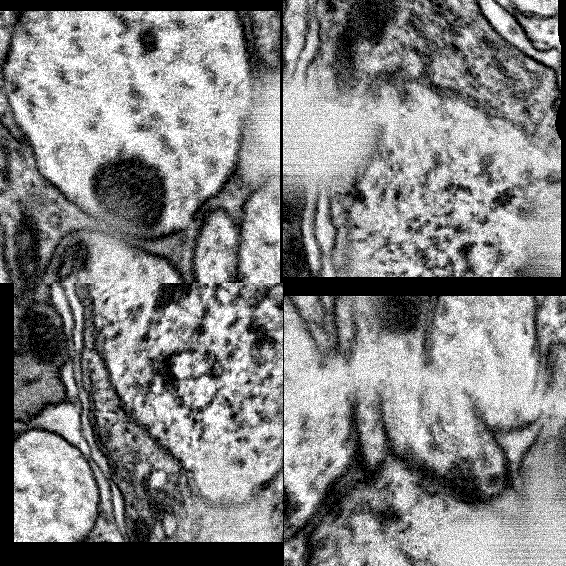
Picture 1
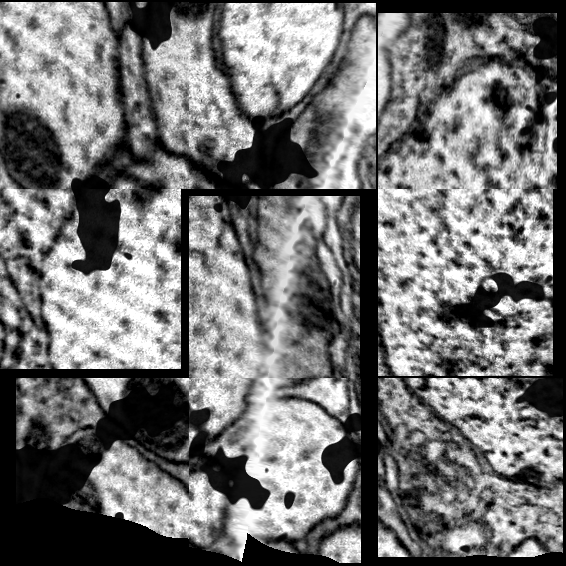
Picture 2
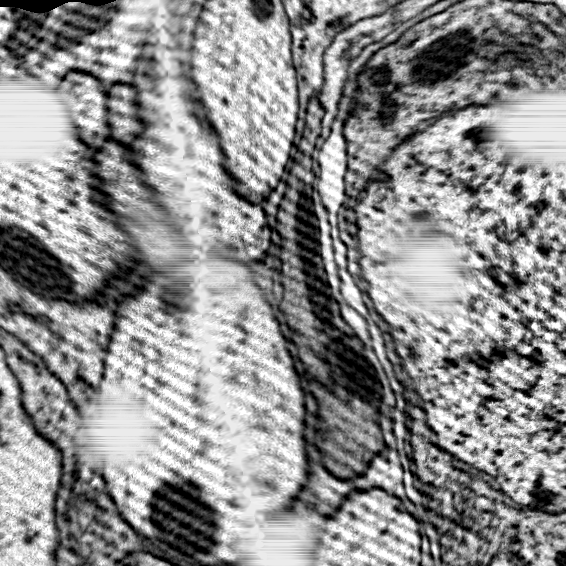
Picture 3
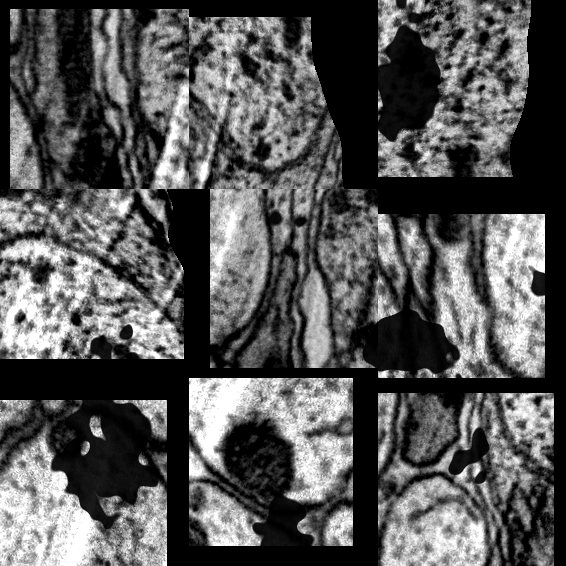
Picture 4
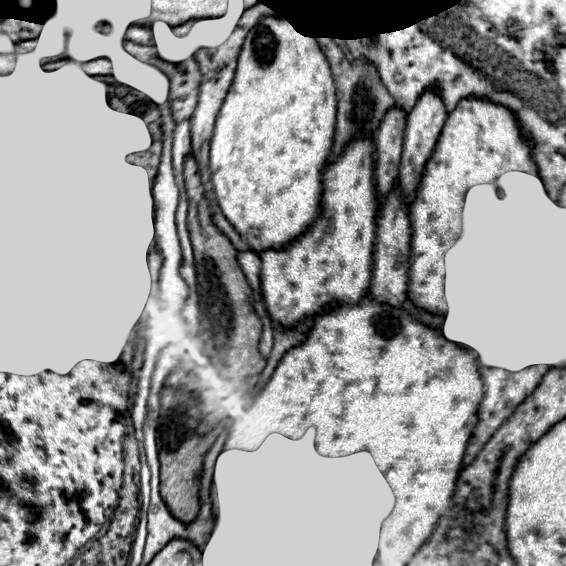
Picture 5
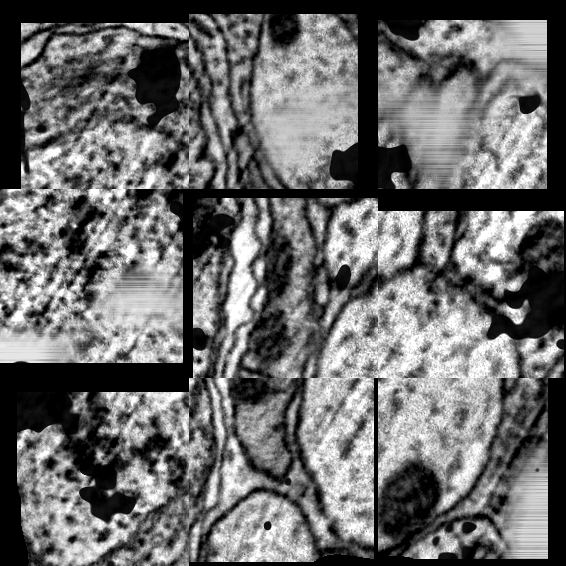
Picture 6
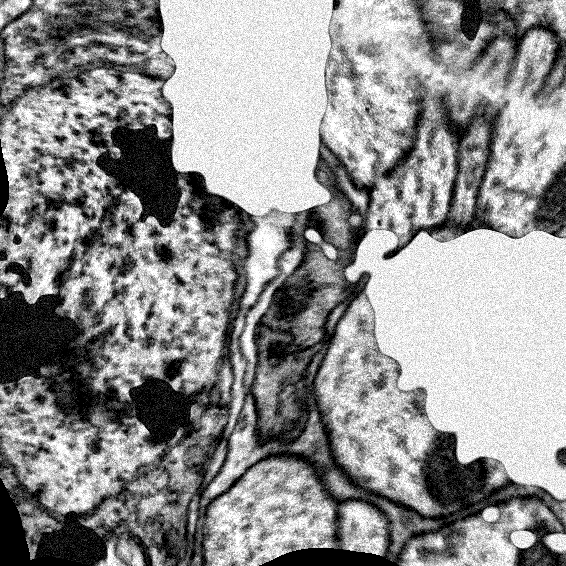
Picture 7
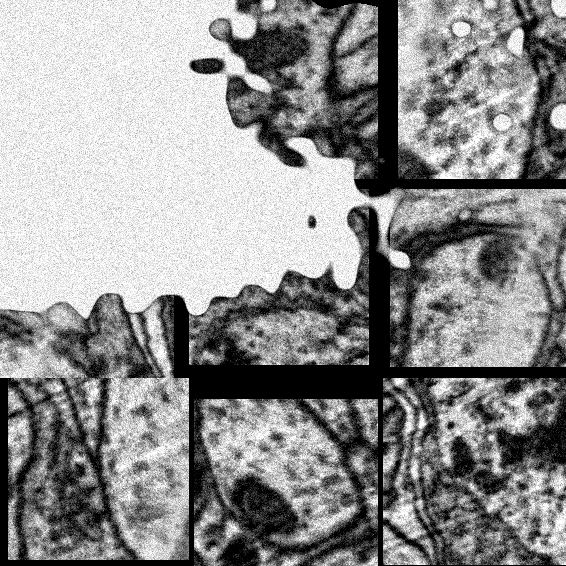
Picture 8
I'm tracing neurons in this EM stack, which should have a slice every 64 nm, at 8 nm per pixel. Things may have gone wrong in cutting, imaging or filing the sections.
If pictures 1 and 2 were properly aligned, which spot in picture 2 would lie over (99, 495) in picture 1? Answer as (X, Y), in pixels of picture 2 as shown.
(356, 465)

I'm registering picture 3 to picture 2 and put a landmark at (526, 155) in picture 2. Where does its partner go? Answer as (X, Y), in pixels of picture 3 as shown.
(504, 162)

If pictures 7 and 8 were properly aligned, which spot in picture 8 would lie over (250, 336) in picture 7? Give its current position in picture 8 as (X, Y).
(402, 408)

